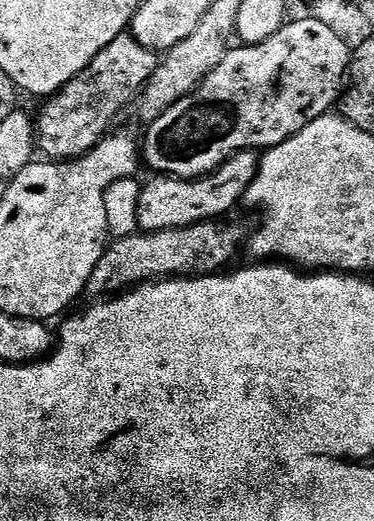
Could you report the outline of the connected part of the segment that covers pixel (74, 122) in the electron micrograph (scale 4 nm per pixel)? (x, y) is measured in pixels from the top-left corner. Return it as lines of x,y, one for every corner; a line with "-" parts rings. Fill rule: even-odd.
129,34
118,36
96,58
92,58
90,65
76,78
67,82
65,88
55,92
45,101
42,113
36,116
36,144
39,149
47,152
49,159
54,162
73,162
80,156
86,156
92,149
98,147
99,142
107,135
110,123
129,106
139,99
143,88
149,84
152,74
160,63
159,53
148,50
136,42
136,38

